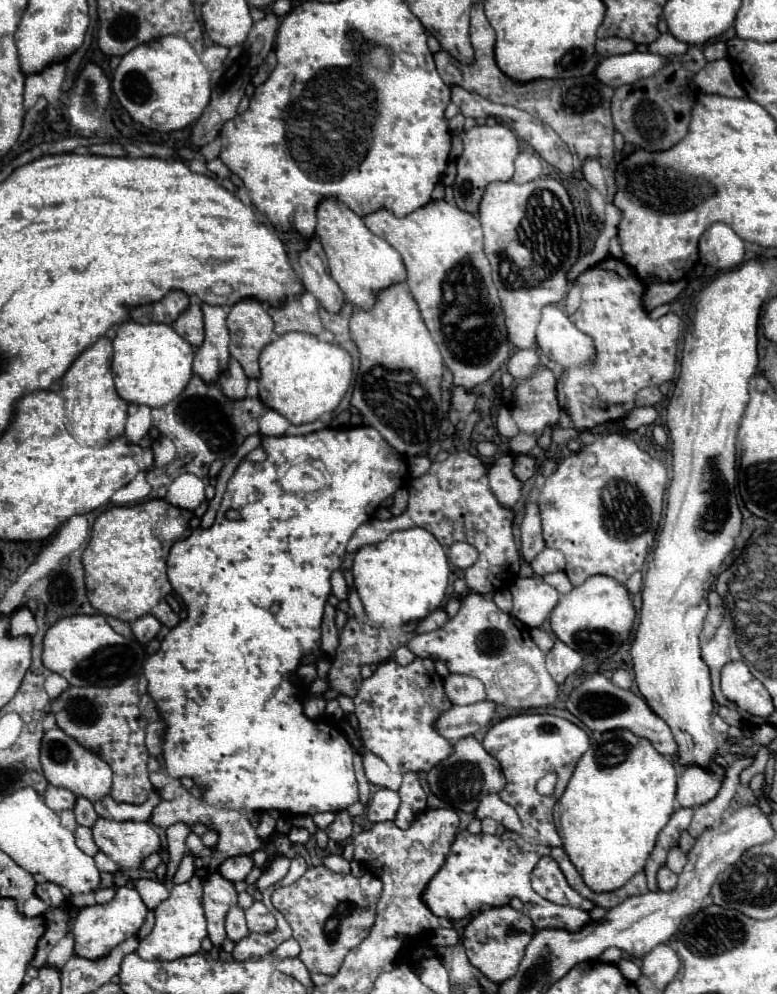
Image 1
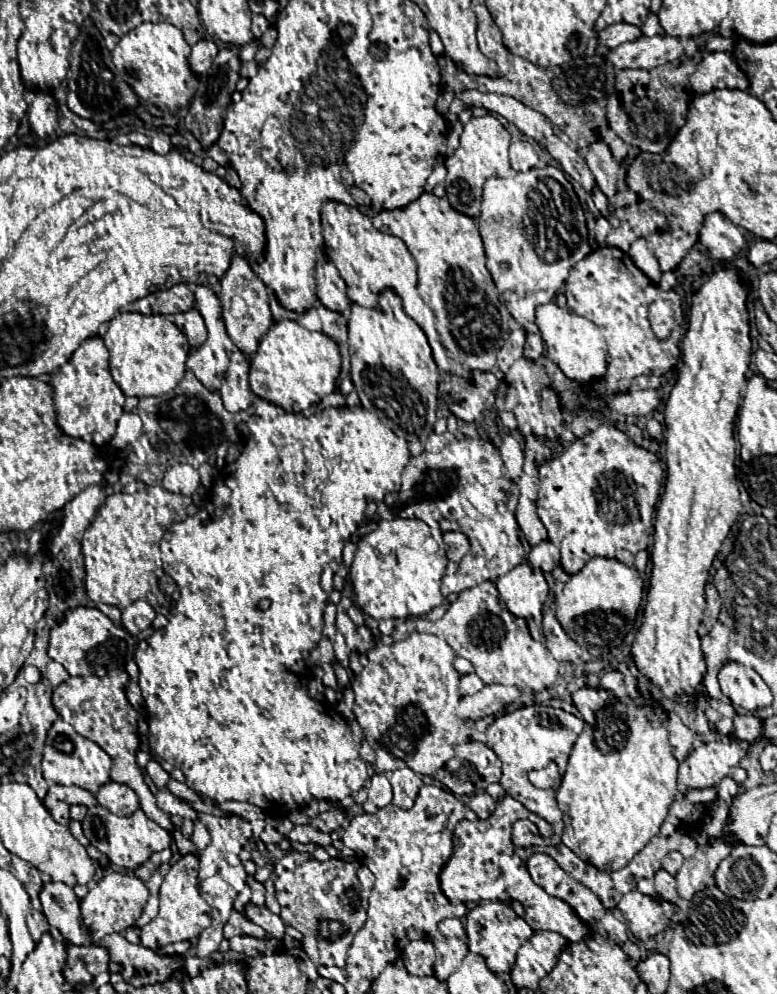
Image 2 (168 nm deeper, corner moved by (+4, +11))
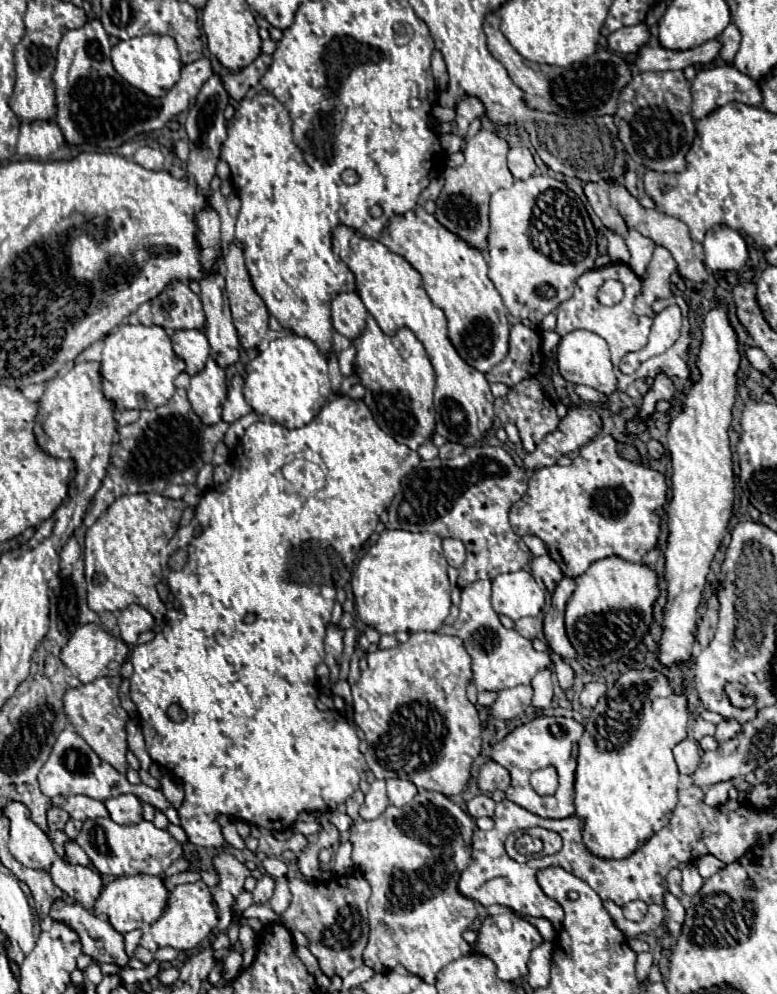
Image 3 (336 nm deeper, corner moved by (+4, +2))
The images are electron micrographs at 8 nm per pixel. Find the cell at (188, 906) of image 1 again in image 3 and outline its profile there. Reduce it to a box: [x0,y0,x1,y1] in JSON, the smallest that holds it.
[142,881,217,951]

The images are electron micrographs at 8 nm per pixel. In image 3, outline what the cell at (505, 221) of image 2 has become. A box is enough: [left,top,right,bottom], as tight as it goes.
[489,175,599,331]

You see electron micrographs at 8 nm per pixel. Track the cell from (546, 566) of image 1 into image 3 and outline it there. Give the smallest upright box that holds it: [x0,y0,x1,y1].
[531,555,563,591]

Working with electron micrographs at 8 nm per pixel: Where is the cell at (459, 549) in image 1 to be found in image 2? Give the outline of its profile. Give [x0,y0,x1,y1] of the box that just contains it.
[443,532,469,562]

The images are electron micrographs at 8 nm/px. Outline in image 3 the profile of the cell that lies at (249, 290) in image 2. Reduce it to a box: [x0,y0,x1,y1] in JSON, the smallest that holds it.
[222,245,269,349]

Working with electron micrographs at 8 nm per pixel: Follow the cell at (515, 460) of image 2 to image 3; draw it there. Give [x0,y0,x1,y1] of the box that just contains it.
[525,407,601,467]

